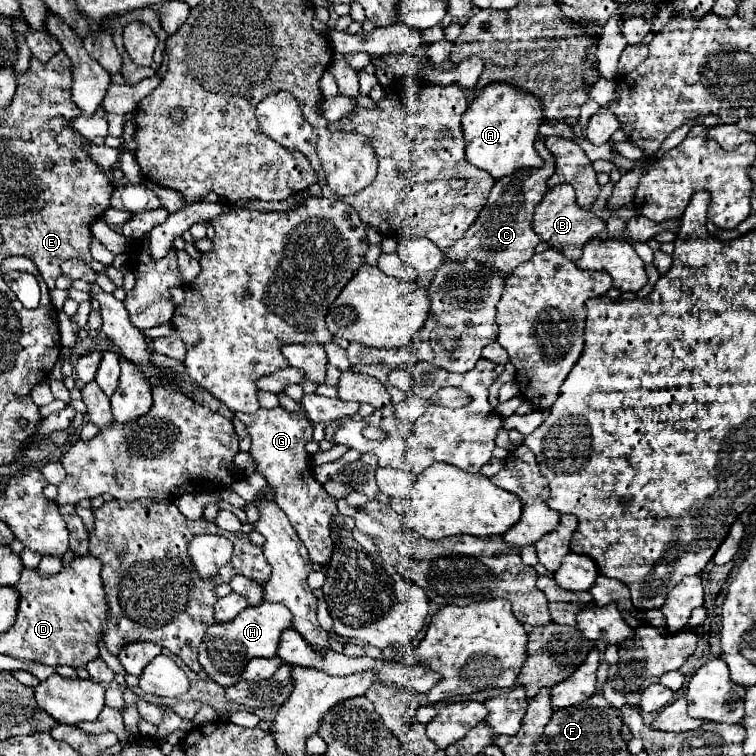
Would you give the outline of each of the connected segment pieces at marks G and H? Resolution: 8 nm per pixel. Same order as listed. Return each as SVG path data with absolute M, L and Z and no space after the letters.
M281 406L277 408L259 408L253 414L235 414L249 430L253 446L249 454L255 458L257 472L261 472L269 486L277 494L277 506L287 514L289 522L293 524L295 532L299 534L301 542L309 550L309 558L313 564L325 566L331 550L333 540L329 532L329 522L337 514L337 500L331 498L323 486L313 478L313 472L307 462L305 444L313 438L313 428L309 420L297 412L289 412Z
M271 602L249 606L237 618L229 622L217 622L207 628L205 638L199 644L199 662L213 682L225 688L233 686L241 680L241 672L251 658L271 658L277 654L279 630L285 628L291 628L291 612L285 606Z

